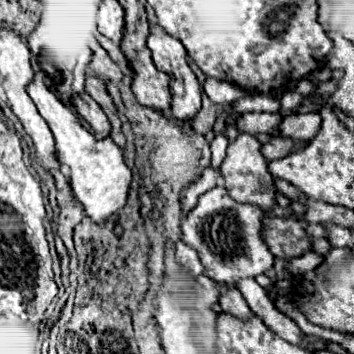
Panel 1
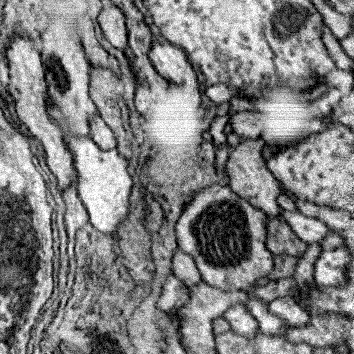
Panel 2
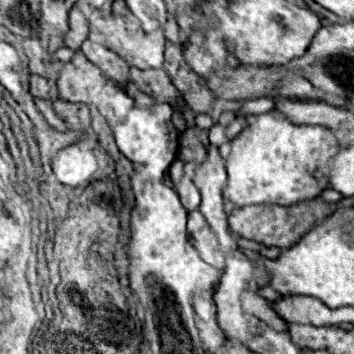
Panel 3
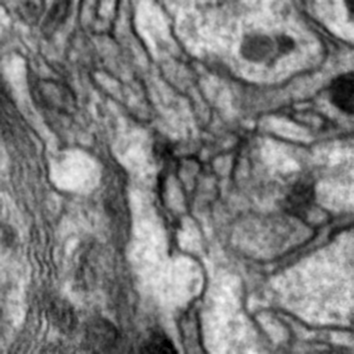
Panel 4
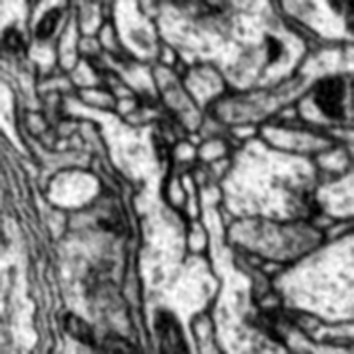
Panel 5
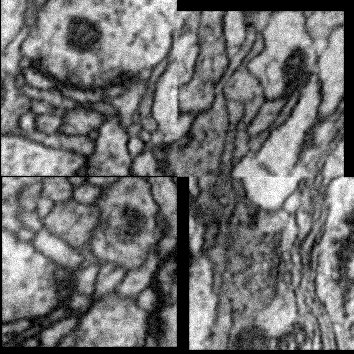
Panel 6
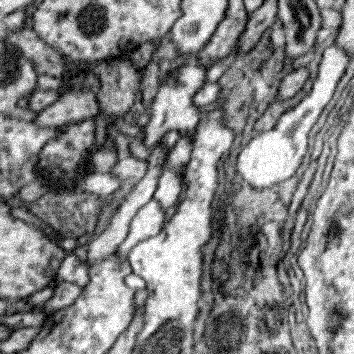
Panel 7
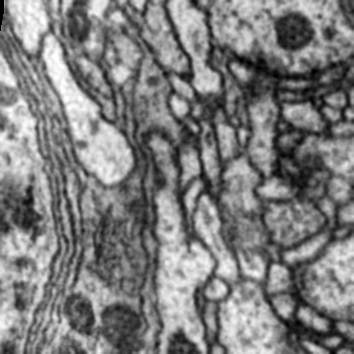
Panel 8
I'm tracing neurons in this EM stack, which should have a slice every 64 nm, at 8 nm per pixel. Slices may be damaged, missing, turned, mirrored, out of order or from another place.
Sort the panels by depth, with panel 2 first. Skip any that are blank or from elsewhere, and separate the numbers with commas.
2, 1, 6, 8, 7, 4, 5, 3

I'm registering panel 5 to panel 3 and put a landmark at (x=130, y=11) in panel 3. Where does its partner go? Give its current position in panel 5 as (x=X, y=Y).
(x=116, y=35)

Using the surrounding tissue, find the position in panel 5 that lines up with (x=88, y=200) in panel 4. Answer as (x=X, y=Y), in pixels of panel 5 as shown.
(x=97, y=219)

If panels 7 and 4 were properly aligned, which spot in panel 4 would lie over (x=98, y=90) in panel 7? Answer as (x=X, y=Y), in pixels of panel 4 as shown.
(x=254, y=110)

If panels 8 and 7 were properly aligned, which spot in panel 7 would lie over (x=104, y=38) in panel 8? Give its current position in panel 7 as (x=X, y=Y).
(x=278, y=48)

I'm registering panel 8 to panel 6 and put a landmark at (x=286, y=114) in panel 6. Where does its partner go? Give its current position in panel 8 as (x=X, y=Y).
(x=82, y=78)

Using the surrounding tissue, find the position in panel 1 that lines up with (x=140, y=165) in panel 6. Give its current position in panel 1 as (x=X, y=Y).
(x=212, y=169)

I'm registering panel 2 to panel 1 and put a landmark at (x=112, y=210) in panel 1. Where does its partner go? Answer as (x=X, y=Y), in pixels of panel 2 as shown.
(x=109, y=214)

